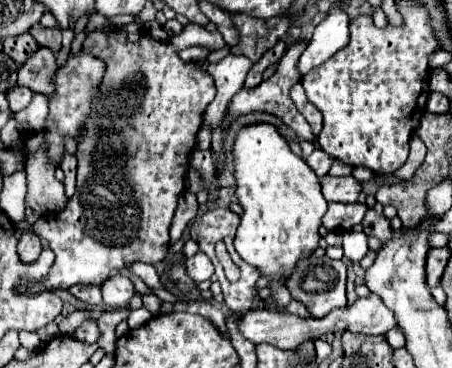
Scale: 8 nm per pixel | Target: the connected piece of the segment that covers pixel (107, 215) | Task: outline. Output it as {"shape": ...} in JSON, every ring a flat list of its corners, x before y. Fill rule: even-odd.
{"shape":[[124,29,92,31,82,47,86,53,100,57,108,71,100,85,100,95,94,99,90,121,86,123,86,135,78,141,78,187,68,199,64,211,46,215,34,225,28,225,44,237,54,251,56,259,46,277,40,281,22,279,20,291,30,297,68,289,72,285,100,285,114,269,126,267,134,261,158,263,168,253,168,231,176,211,178,195,186,189,188,159,196,147,196,133,202,127,202,113,206,105,216,97,214,79,200,71,194,63,180,61,178,45,174,39,160,43,150,35,142,35,136,43,126,39]]}

